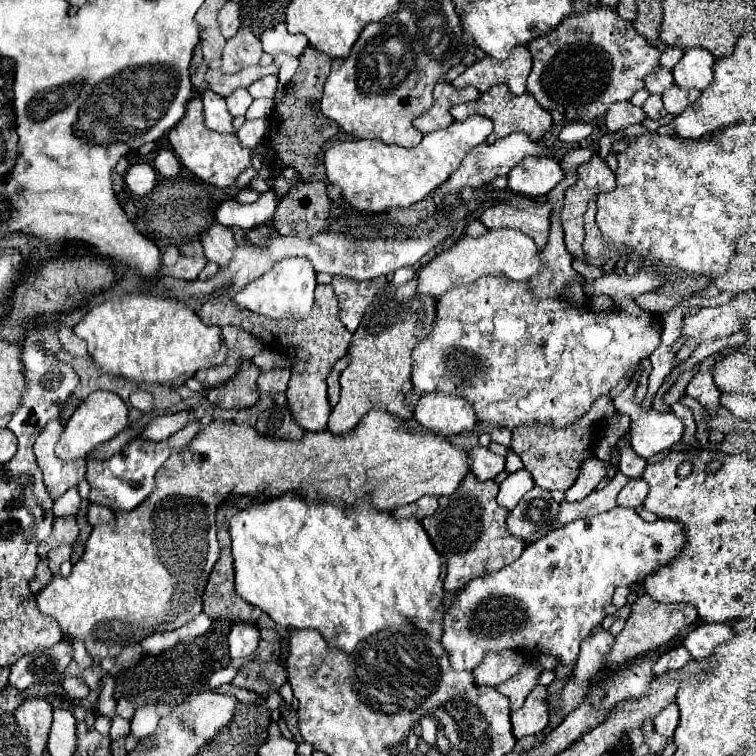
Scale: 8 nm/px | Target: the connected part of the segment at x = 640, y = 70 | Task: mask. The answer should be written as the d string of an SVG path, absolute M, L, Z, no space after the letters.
M594 6L586 12L570 14L560 22L560 26L556 26L556 30L534 38L528 48L534 58L534 68L528 76L528 92L532 92L544 110L560 112L574 122L592 122L596 116L606 114L610 104L630 100L636 90L644 88L644 76L652 74L660 66L660 50L610 6Z

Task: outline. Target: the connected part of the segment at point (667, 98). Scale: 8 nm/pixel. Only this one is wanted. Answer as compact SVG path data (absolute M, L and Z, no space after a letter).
M674 84L674 86L664 90L662 100L664 100L664 108L670 114L680 114L684 108L688 108L692 102L696 102L698 96L700 96L698 90L684 90L684 88L678 88Z

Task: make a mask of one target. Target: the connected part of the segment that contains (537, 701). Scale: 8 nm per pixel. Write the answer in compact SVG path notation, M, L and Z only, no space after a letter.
M536 686L526 698L524 706L512 712L512 732L516 738L532 736L548 726L548 690L546 686Z

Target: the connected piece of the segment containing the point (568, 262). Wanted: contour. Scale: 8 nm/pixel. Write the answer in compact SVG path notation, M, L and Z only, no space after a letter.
M576 170L566 172L564 180L548 194L548 204L552 210L550 238L548 238L548 246L540 252L542 270L532 280L536 294L540 294L544 298L546 296L560 296L560 294L564 294L568 284L580 282L580 276L572 268L572 256L568 254L568 250L564 246L564 232L562 232L562 222L560 222L564 194L572 186L572 182L576 182L576 178L578 178Z

